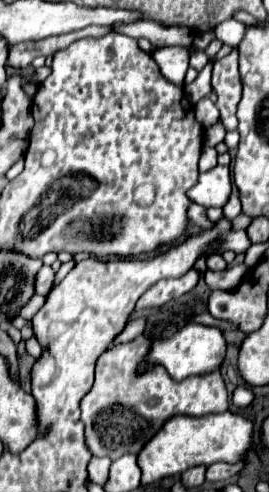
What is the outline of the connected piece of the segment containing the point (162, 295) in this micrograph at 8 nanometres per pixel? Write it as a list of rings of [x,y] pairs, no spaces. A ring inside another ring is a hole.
[[[191,268],[187,274],[179,276],[179,278],[169,278],[169,280],[161,280],[157,286],[151,288],[151,292],[147,290],[145,296],[139,298],[137,302],[137,310],[141,308],[149,308],[149,306],[163,306],[173,298],[183,296],[185,292],[189,292],[195,284],[199,282],[199,272],[195,268]]]

